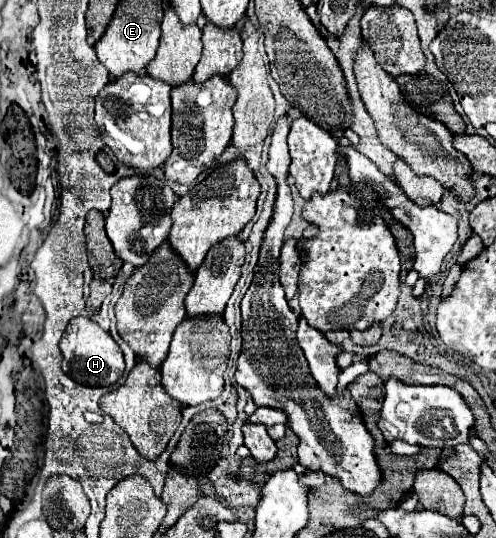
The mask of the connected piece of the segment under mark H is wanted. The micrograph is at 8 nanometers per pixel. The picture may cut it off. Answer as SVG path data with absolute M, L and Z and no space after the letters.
M76 317L72 319L72 323L68 323L64 337L60 341L60 349L64 355L64 363L62 363L64 373L82 385L106 387L116 383L124 373L124 355L118 343L112 339L110 333L106 333L98 323L94 323L88 317Z

